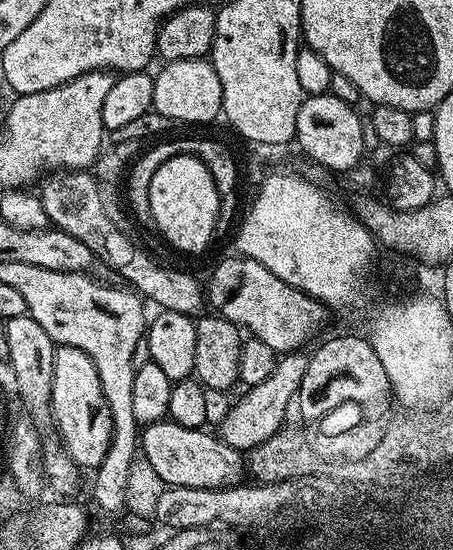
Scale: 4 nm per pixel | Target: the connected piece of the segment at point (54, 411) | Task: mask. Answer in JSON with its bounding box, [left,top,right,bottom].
[51,347,112,470]

